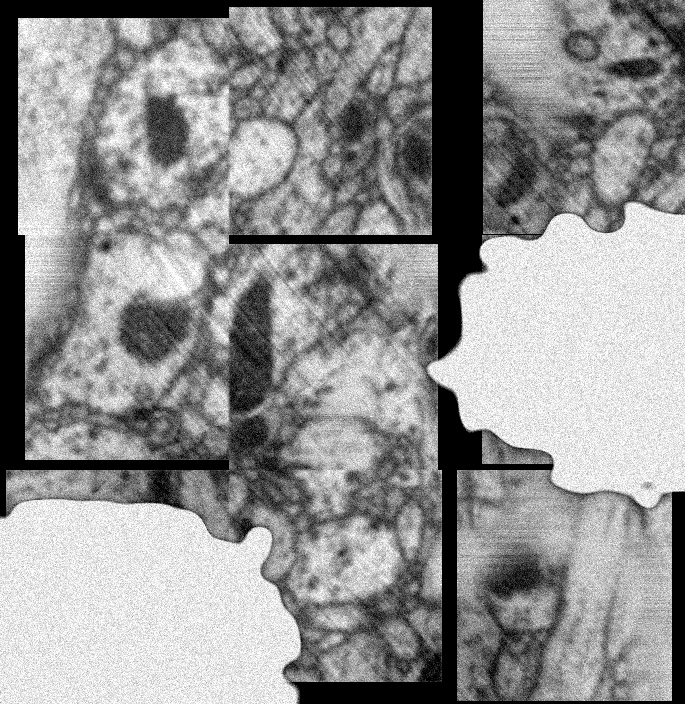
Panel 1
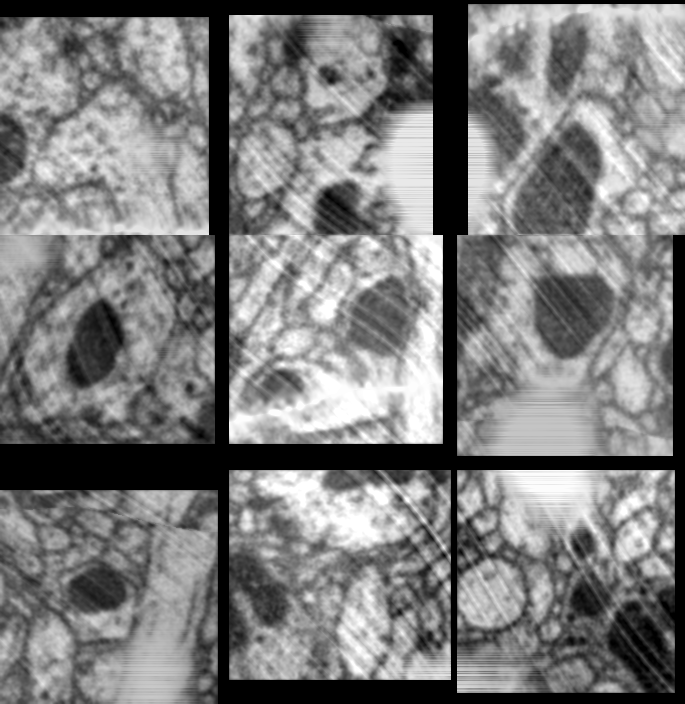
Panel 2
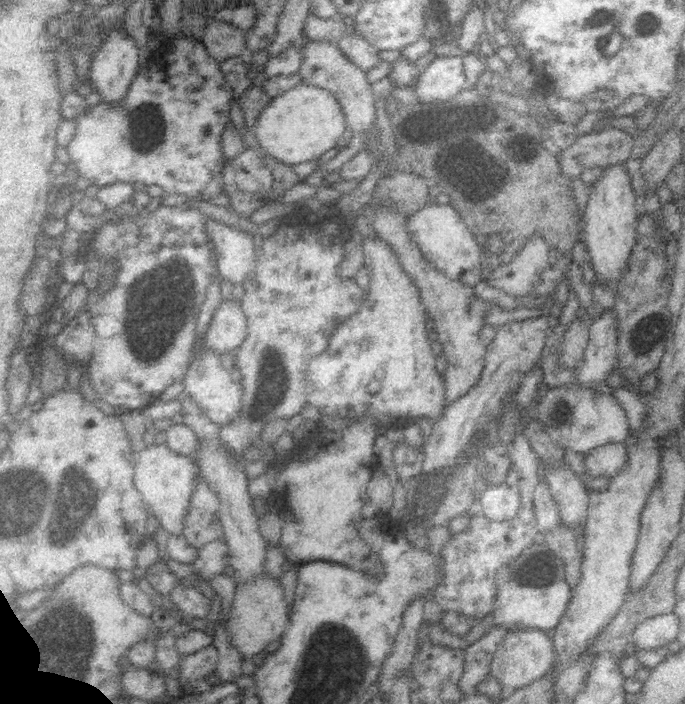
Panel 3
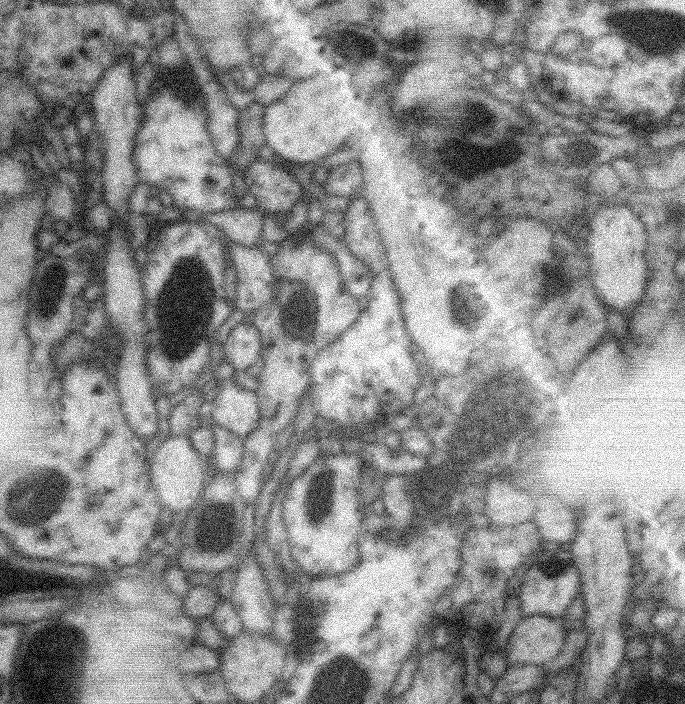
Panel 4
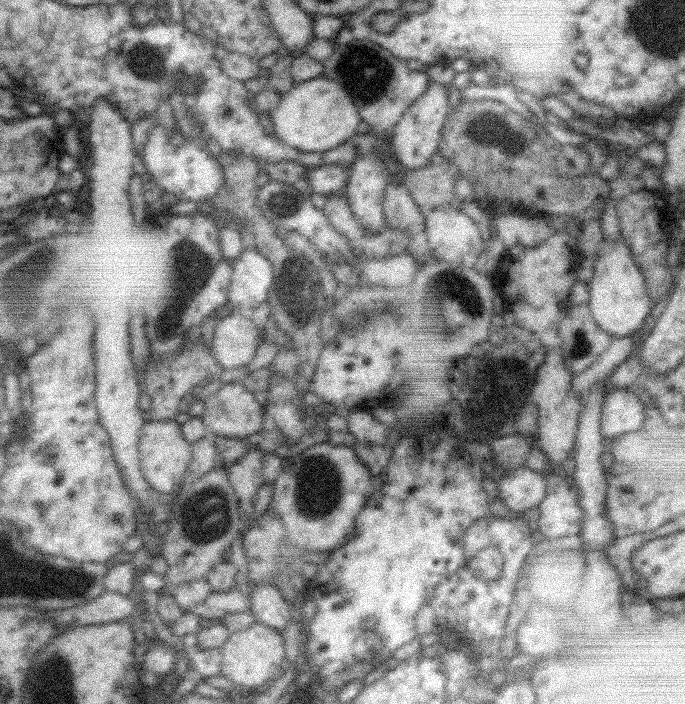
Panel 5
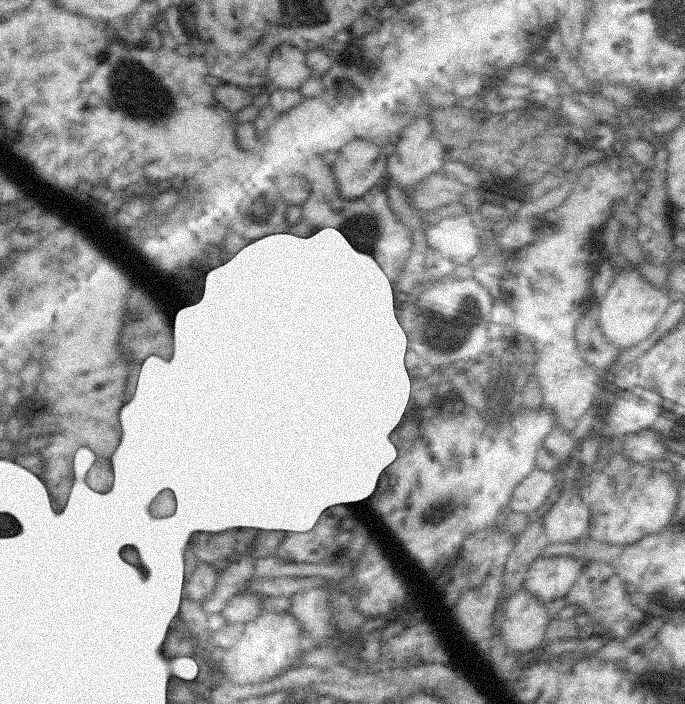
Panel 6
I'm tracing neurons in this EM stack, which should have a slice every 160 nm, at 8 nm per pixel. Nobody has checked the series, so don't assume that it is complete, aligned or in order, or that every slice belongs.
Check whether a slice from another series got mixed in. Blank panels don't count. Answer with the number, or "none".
none

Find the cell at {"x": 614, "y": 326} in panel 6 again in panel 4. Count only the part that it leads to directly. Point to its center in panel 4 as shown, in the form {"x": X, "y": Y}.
{"x": 617, "y": 244}

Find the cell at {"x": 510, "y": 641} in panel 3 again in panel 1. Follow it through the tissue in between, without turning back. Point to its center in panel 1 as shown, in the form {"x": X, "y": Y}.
{"x": 518, "y": 666}

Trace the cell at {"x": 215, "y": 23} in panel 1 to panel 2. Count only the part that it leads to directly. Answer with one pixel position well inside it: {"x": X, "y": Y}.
{"x": 166, "y": 243}

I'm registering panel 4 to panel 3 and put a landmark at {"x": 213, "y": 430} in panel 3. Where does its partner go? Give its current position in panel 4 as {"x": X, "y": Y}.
{"x": 227, "y": 436}

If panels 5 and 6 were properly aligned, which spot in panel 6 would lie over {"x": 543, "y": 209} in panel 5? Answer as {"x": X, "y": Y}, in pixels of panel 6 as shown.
{"x": 549, "y": 206}

